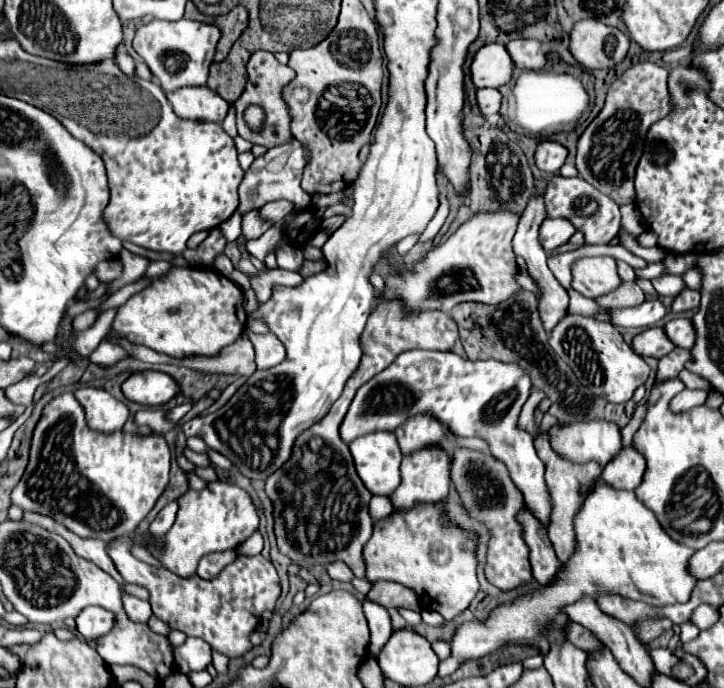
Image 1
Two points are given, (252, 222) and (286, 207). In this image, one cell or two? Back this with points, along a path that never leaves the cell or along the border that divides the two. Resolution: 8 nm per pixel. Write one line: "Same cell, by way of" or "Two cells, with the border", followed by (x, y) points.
Two cells, with the border (260, 209), (260, 213), (262, 213), (263, 216), (268, 218), (270, 221), (284, 221)

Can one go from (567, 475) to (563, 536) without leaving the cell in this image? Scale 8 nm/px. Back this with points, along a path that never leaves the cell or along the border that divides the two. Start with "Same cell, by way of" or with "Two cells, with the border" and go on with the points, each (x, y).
Same cell, by way of (562, 484)

